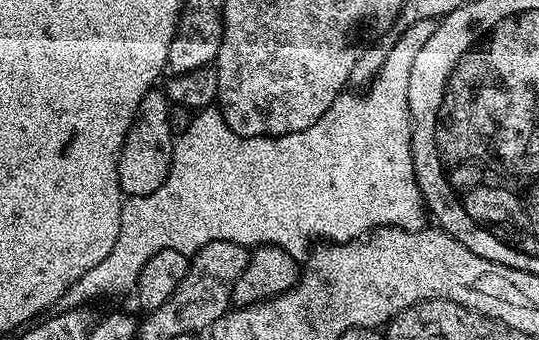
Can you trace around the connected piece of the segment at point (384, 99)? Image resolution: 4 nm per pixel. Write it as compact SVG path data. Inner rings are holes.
M431 20L406 27L391 50L389 46L386 51L382 68L369 83L371 91L368 94L340 94L317 124L309 124L309 128L301 132L280 138L243 138L229 128L222 109L198 111L189 128L175 139L171 170L165 184L149 196L124 201L113 252L69 287L61 299L62 305L83 308L89 304L86 302L95 302L110 294L123 294L126 290L127 293L134 291L141 268L145 268L157 252L165 252L165 248L194 256L205 244L213 244L213 240L229 240L248 248L280 246L289 252L289 256L303 260L311 253L316 240L353 242L381 226L400 226L402 230L424 229L425 203L417 184L411 147L409 71L413 69L417 52L421 52L429 36L433 36L435 27L436 23Z

